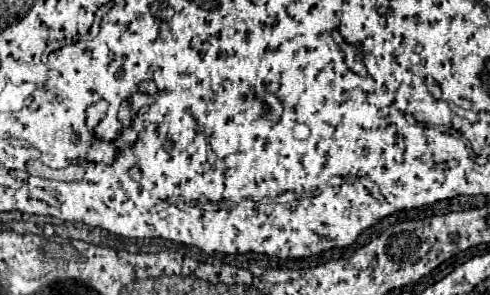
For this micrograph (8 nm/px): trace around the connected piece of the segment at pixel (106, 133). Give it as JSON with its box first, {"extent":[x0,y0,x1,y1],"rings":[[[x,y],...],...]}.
{"extent":[96,109,120,141],"rings":[[[110,109],[108,111],[108,115],[104,117],[104,121],[100,121],[98,123],[98,127],[96,127],[96,135],[98,135],[98,139],[102,139],[102,141],[114,141],[114,139],[118,139],[118,135],[120,135],[120,121],[116,119],[116,109]]]}

